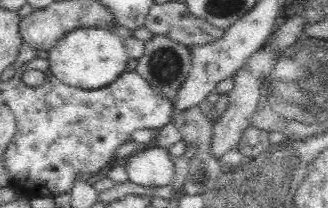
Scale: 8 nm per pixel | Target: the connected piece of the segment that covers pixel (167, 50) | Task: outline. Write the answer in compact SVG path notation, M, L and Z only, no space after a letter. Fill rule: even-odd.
M154 35L145 42L143 55L137 61L135 71L171 102L192 68L189 47L164 35Z

